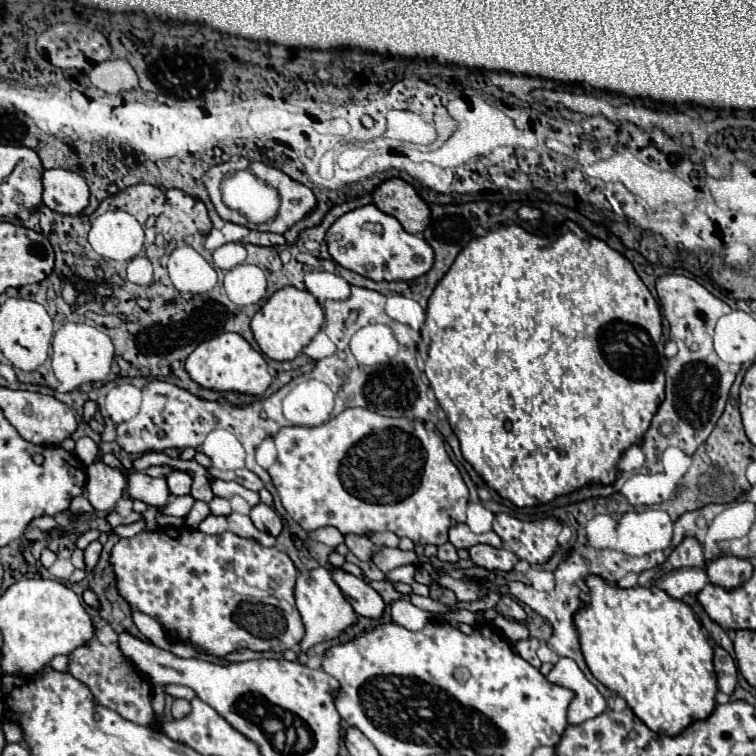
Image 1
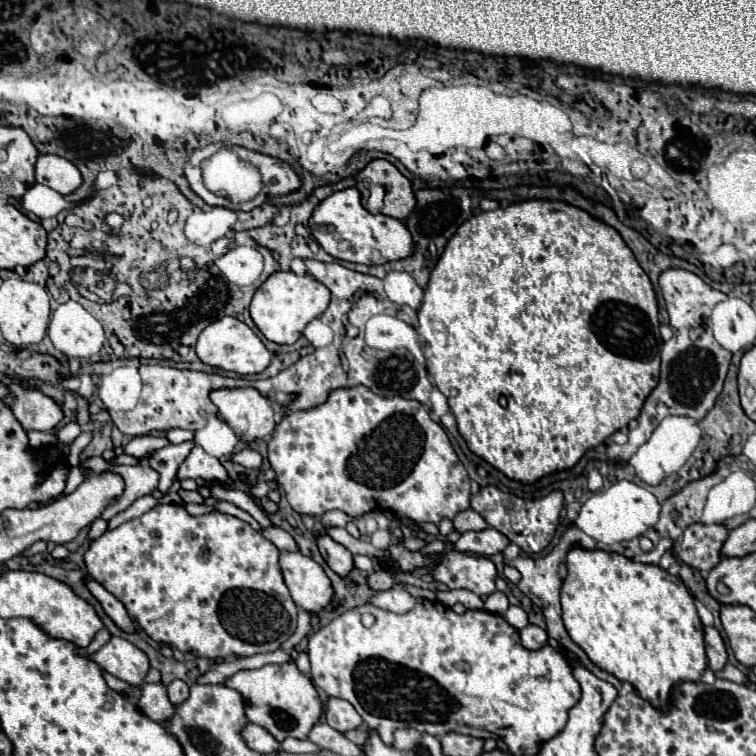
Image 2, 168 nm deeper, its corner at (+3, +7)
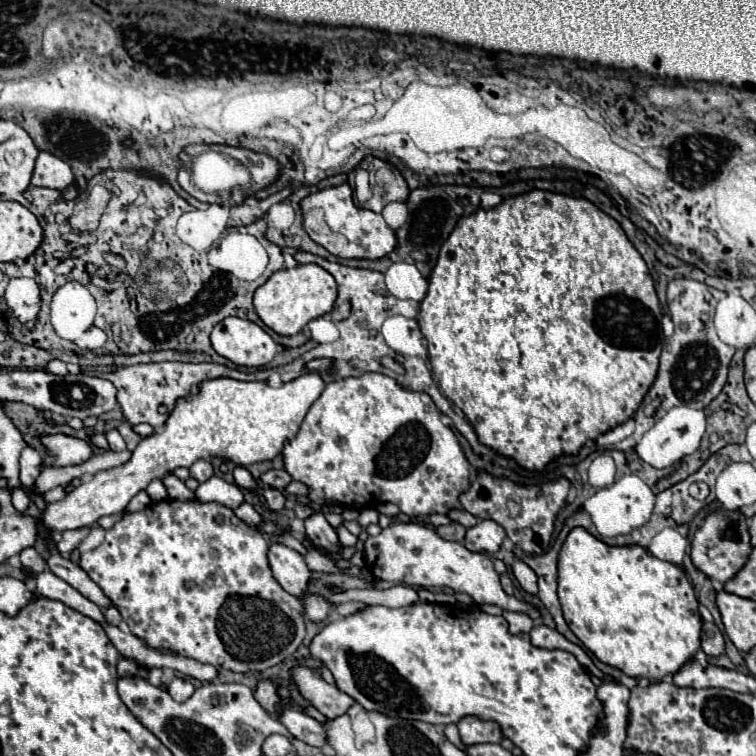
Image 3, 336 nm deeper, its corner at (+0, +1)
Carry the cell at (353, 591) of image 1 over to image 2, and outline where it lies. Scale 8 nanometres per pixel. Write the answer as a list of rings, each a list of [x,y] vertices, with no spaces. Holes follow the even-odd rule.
[[[320,534],[320,536],[316,538],[316,542],[318,542],[318,548],[320,548],[322,558],[328,562],[328,566],[330,566],[336,574],[346,576],[346,574],[354,568],[350,550],[344,548],[342,544],[334,542],[328,534]]]

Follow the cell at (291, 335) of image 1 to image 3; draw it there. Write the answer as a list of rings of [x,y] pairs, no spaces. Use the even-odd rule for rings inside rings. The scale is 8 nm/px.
[[[299,264],[291,270],[283,268],[275,272],[263,286],[255,290],[255,312],[279,336],[299,334],[307,322],[331,312],[337,298],[337,284],[329,272],[317,264]]]

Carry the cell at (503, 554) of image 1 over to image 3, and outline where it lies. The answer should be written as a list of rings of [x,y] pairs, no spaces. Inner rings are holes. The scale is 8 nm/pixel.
[[[481,520],[477,526],[467,530],[465,548],[471,552],[485,552],[495,554],[505,540],[505,530],[493,520]]]

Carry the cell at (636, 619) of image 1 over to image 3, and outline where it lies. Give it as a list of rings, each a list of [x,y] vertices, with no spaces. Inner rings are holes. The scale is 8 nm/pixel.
[[[583,528],[571,530],[559,554],[559,600],[565,622],[583,646],[603,664],[619,668],[631,678],[661,682],[665,676],[673,676],[681,670],[701,648],[703,620],[689,578],[683,568],[649,556],[641,546],[611,548]]]

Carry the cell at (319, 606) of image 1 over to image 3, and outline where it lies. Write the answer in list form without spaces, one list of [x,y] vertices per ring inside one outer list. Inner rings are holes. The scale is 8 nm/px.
[[[269,544],[269,566],[285,592],[297,598],[305,596],[311,582],[311,570],[299,552],[281,544]]]

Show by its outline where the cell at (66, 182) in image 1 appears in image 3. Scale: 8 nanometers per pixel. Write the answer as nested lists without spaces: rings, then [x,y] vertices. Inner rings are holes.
[[[39,152],[31,184],[53,190],[65,190],[67,186],[73,184],[73,170],[69,164],[55,158],[53,154]]]

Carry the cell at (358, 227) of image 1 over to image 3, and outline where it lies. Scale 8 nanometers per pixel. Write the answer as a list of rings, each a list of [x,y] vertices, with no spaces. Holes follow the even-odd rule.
[[[349,184],[333,186],[307,196],[301,202],[301,210],[303,210],[305,232],[311,236],[313,242],[321,244],[327,252],[331,252],[337,258],[379,260],[397,248],[395,230],[383,220],[381,214],[357,206],[353,202],[353,190]]]

